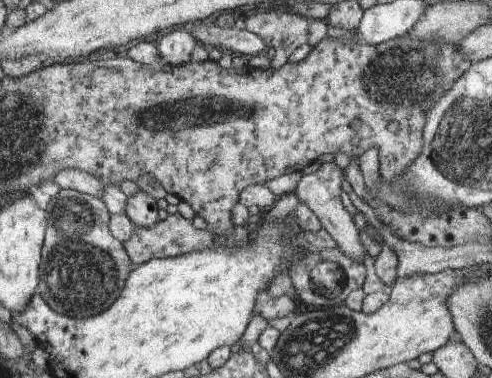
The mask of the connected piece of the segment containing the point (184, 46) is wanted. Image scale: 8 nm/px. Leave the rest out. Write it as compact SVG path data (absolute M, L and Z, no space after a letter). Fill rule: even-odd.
M176 28L162 37L159 41L158 50L162 62L174 66L190 64L190 54L196 46L197 40L184 28Z

